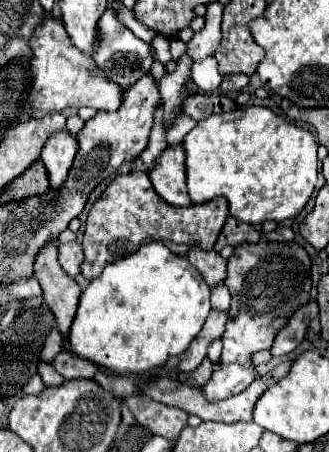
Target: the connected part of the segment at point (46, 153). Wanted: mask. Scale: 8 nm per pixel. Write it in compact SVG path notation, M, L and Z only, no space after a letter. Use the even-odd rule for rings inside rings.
M67 129L57 131L47 139L41 151L41 161L47 167L51 189L57 189L57 185L63 185L75 153L77 153L77 139Z

